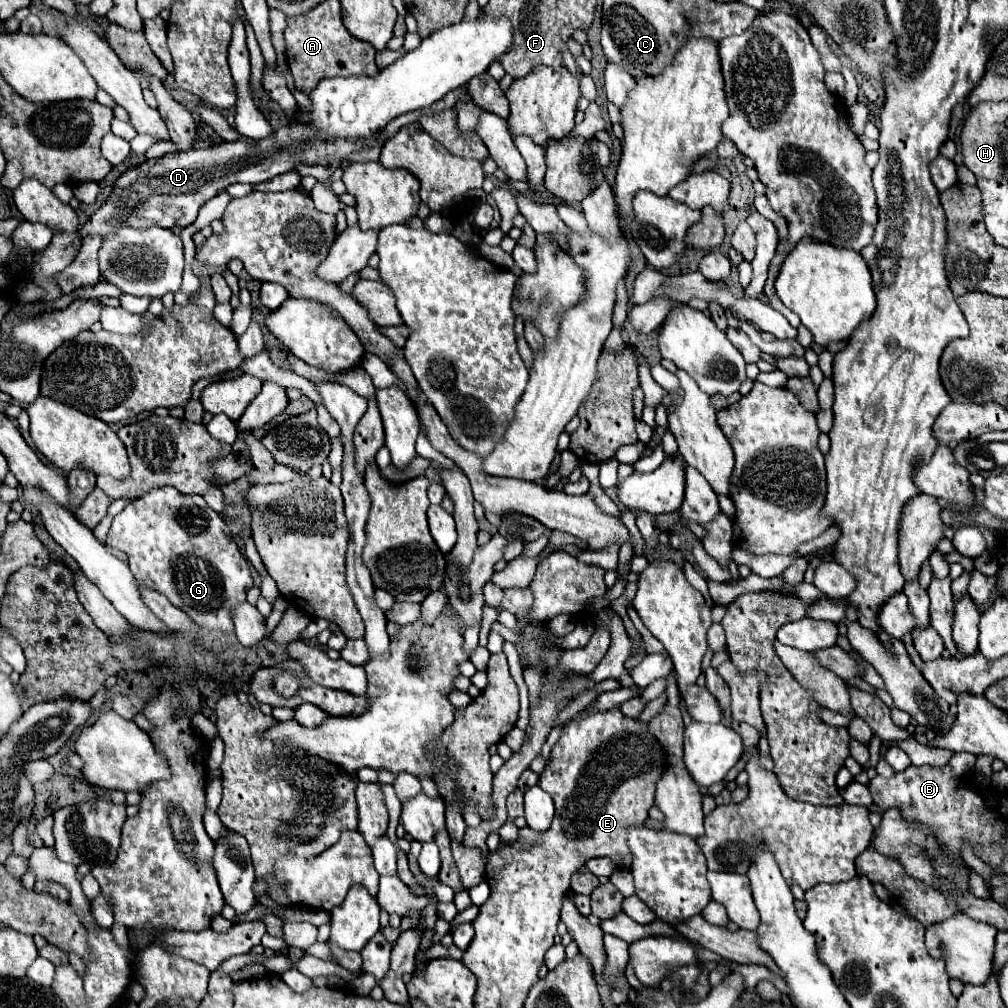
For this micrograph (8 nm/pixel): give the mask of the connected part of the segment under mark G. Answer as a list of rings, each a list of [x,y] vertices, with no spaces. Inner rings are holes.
[[[175,487],[151,489],[113,517],[105,545],[125,551],[135,579],[163,593],[199,627],[233,631],[231,613],[245,601],[253,577],[229,527],[225,537],[225,521],[201,495],[183,495]]]

